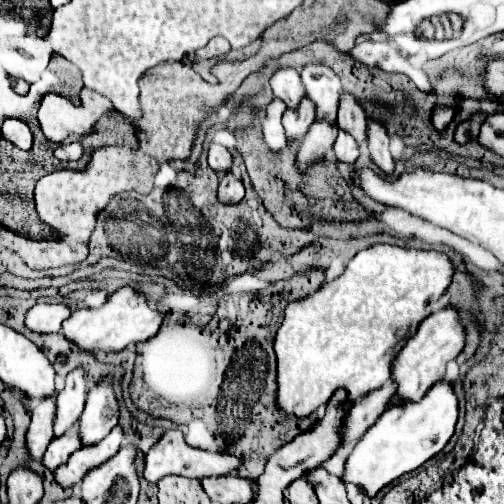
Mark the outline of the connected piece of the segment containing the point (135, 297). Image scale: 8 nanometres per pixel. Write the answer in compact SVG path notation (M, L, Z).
M120 288L114 292L100 308L94 310L78 310L68 320L64 320L62 330L68 340L72 340L78 348L86 352L120 352L130 344L144 342L156 336L162 324L162 314L148 308L142 294L136 294L132 288Z

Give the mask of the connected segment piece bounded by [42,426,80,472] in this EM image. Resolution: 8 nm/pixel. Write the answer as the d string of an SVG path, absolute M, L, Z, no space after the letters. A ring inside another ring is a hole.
M76 426L66 432L60 438L54 438L52 444L46 448L46 454L42 458L42 466L50 472L56 472L56 468L60 468L60 464L64 464L64 460L68 460L68 456L72 456L72 452L76 452L80 448L80 438L78 432L74 432Z

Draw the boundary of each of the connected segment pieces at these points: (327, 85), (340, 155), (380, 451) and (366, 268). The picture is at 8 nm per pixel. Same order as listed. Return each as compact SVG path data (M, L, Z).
M308 64L302 68L300 76L308 98L316 106L316 120L320 120L320 116L332 116L332 120L336 120L336 108L342 92L340 78L324 64Z
M340 130L340 132L338 132L338 138L336 138L336 142L334 142L334 160L336 160L336 162L354 164L356 158L358 158L358 154L360 154L360 152L358 152L356 140L354 140L348 132Z
M446 380L434 384L420 402L406 402L404 406L394 406L376 420L374 426L356 442L350 456L346 458L342 480L364 490L368 498L374 498L384 486L422 466L426 460L436 456L450 436L454 434L454 424L458 420L458 400Z
M376 244L368 250L358 252L346 266L344 274L338 276L336 280L332 280L328 286L312 292L308 298L298 300L298 302L290 302L286 306L286 318L274 338L274 352L276 352L276 360L278 360L278 368L276 368L276 408L286 416L286 418L306 418L312 412L316 412L322 404L328 404L330 396L334 396L336 390L344 388L348 392L348 406L354 404L360 396L364 396L364 392L372 392L374 388L382 388L388 380L390 380L390 366L394 356L398 354L398 350L416 334L416 328L420 326L420 322L430 316L432 306L436 304L436 300L442 296L442 292L448 288L452 278L452 264L450 260L442 254L442 252L424 252L424 250L408 250L408 248L398 248L398 246L388 246L388 244Z

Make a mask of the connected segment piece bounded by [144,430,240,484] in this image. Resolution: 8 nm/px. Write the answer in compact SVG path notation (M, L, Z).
M168 430L162 434L162 438L148 450L146 464L144 464L144 478L150 484L158 484L164 476L186 476L186 478L206 478L206 476L222 476L230 474L240 466L240 460L236 456L230 456L228 452L204 452L198 448L192 448L184 442L184 436L180 430Z

